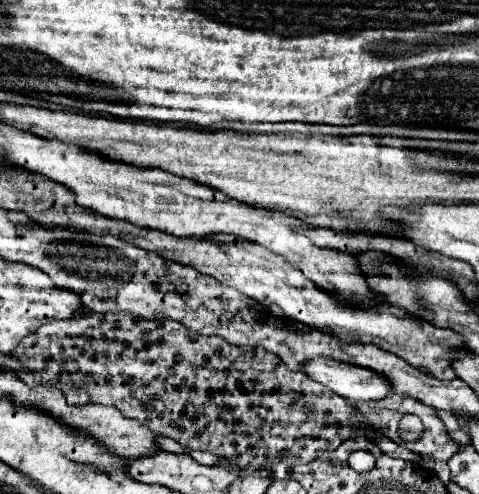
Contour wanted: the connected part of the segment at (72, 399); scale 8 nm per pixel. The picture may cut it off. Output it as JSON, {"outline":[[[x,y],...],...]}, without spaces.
{"outline":[[[77,387],[69,389],[69,391],[65,393],[65,397],[67,397],[67,403],[69,403],[69,405],[87,405],[87,403],[91,403],[87,391],[85,391],[85,389],[77,389]]]}

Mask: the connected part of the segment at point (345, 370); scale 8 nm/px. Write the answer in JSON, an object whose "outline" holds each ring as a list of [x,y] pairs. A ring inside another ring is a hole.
{"outline":[[[313,357],[303,363],[303,373],[351,401],[377,401],[391,395],[389,385],[377,373],[357,365],[345,365],[337,359]]]}

